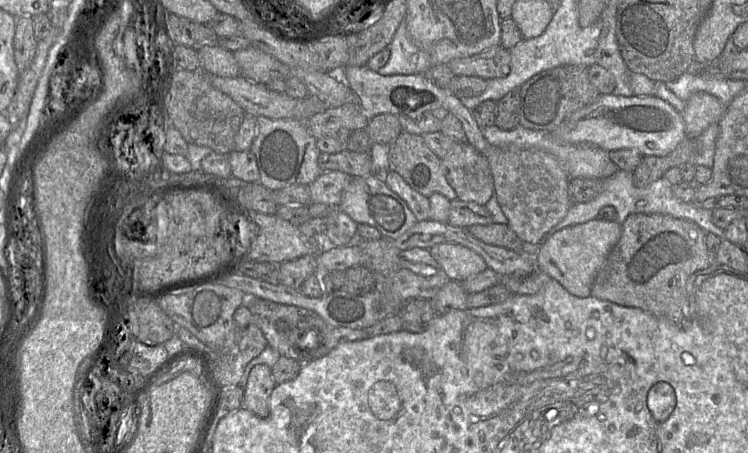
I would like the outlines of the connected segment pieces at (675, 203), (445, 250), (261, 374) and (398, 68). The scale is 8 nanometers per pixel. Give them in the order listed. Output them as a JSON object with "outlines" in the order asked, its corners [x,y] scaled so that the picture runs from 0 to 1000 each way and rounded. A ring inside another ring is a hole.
{"outlines":[[[[828,375],[811,395],[806,395],[806,417],[799,433],[782,448],[769,448],[759,464],[757,477],[730,517],[734,525],[737,517],[749,510],[757,501],[778,494],[793,486],[795,475],[809,455],[820,455],[825,466],[824,490],[833,494],[837,481],[844,472],[886,472],[902,481],[916,483],[928,490],[944,514],[953,514],[961,525],[968,525],[968,508],[959,501],[952,488],[952,464],[941,459],[930,448],[918,448],[906,439],[898,419],[898,406],[884,391],[866,406],[862,413],[853,415],[846,404],[846,380]]],[[[587,536],[572,552],[603,620],[618,625],[652,592],[640,561],[614,539]]],[[[340,808],[326,857],[324,898],[346,923],[356,923],[360,916],[360,876],[368,852],[360,808]]],[[[541,40],[535,51],[524,93],[519,102],[521,128],[505,161],[519,166],[567,163],[580,143],[575,121],[561,110],[548,86]]]]}

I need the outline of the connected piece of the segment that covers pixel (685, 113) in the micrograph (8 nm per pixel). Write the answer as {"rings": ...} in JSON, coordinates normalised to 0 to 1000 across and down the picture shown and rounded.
{"rings":[[[930,203],[916,223],[916,241],[910,247],[918,302],[932,305],[949,276],[960,272],[967,256],[971,234],[959,214],[944,203]]]}

